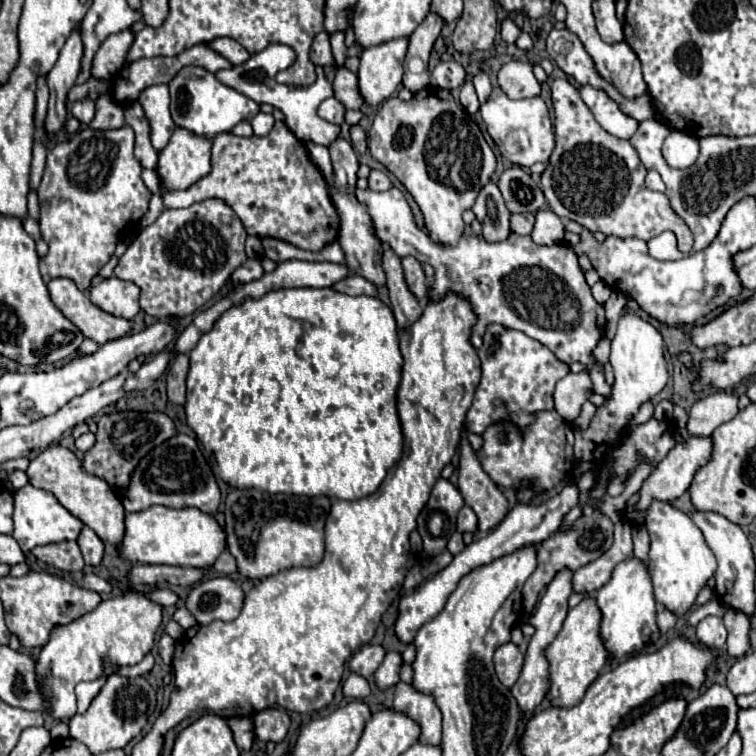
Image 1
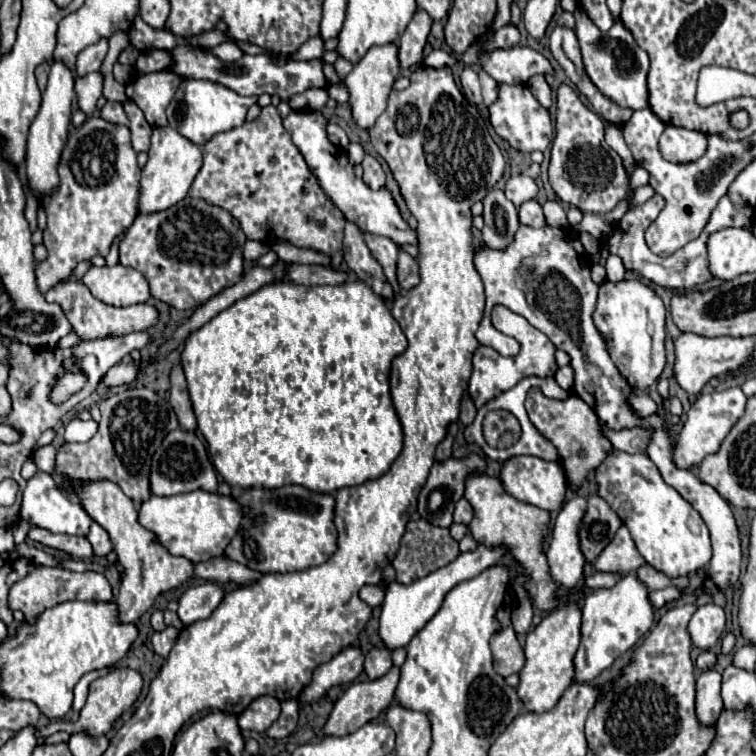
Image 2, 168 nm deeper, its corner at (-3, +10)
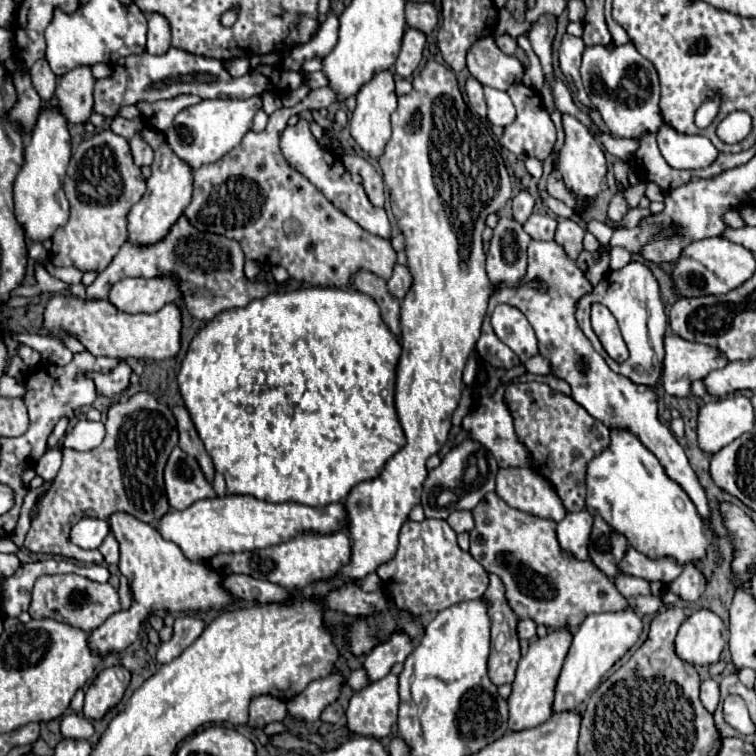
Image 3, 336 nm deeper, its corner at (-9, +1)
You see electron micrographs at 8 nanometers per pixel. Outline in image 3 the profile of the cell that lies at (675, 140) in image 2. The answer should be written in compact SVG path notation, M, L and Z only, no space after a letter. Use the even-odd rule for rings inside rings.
M667 124L657 130L657 142L663 158L675 170L707 168L719 154L709 138L679 134Z

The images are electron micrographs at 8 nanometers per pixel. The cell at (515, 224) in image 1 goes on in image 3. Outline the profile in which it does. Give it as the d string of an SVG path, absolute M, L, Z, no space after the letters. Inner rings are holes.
M535 212L529 216L529 220L523 224L523 228L533 240L553 240L555 230L557 230L557 220L551 218L549 214Z

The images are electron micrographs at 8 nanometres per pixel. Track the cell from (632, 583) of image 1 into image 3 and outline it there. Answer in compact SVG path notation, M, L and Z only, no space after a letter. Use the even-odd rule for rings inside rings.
M627 606L619 612L599 612L589 614L585 622L579 626L573 636L571 650L567 654L567 662L563 664L563 674L559 674L559 682L555 688L555 712L575 710L579 704L599 686L601 678L611 670L611 666L621 660L627 650L639 640L643 632L643 620L635 612L633 606Z

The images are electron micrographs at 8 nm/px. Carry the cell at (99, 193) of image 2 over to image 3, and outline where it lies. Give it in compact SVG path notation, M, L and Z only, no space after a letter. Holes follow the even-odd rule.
M111 130L95 132L91 138L83 140L71 156L65 194L71 204L71 216L69 222L53 234L49 258L55 266L75 266L83 272L101 272L127 242L127 214L145 194L143 174L133 162L129 142ZM81 184L85 184L85 190Z

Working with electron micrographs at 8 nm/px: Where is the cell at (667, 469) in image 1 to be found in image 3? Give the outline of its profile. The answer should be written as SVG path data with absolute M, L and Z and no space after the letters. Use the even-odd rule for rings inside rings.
M741 393L703 404L697 416L699 448L705 454L715 454L741 434L750 432L754 422L752 403Z

